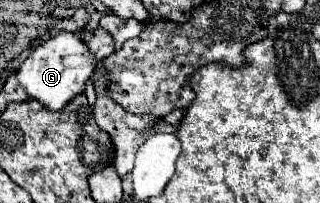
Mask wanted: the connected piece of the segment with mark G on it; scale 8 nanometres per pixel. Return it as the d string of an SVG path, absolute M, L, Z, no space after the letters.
M58 33L56 37L42 43L18 69L18 81L32 99L38 99L44 107L58 111L72 97L84 93L86 81L90 79L96 65L96 57L88 51L84 41L76 33Z

